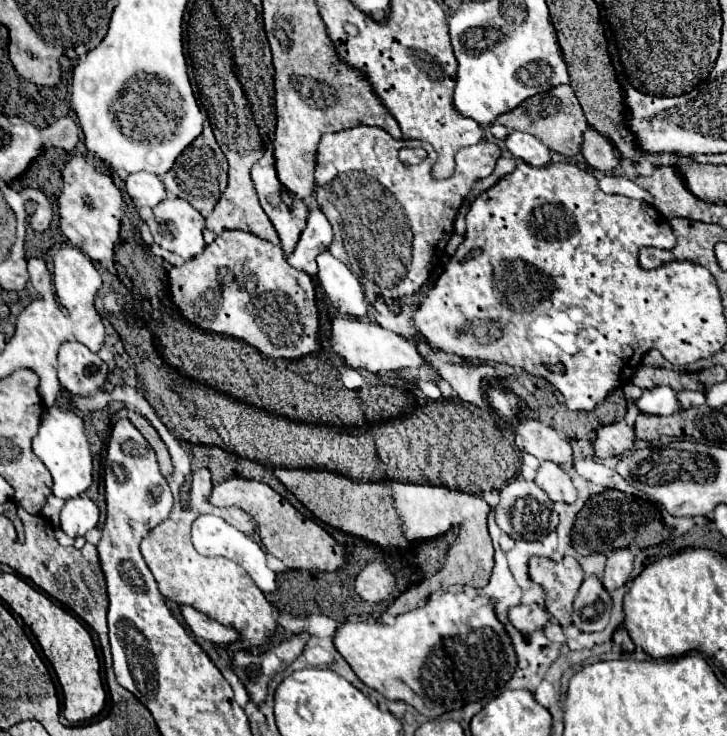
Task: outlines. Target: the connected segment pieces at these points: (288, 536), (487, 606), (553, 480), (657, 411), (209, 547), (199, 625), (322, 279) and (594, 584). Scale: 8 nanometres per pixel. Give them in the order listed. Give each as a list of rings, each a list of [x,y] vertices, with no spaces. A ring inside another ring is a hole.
[[[227,479],[217,485],[217,493],[223,493],[223,505],[237,505],[247,511],[259,525],[259,537],[265,549],[281,559],[291,569],[319,569],[335,571],[347,559],[347,551],[337,543],[321,525],[301,515],[289,501],[285,501],[269,485],[251,479]]]
[[[463,591],[433,597],[423,607],[399,615],[395,625],[383,625],[377,621],[343,621],[333,635],[333,645],[337,653],[349,663],[359,681],[379,691],[385,699],[399,699],[413,705],[429,719],[497,693],[505,687],[507,679],[517,667],[511,639],[505,627],[495,619],[493,601],[485,597],[469,599]]]
[[[543,461],[535,483],[551,495],[551,501],[563,501],[563,503],[573,503],[577,499],[577,489],[573,487],[573,481],[565,469],[561,469],[557,463]]]
[[[663,385],[645,389],[643,395],[633,401],[633,405],[643,415],[671,415],[679,409],[677,393],[671,387],[663,387]]]
[[[219,517],[207,519],[203,525],[205,547],[197,547],[201,555],[221,555],[239,563],[263,593],[275,591],[275,573],[265,563],[265,551],[245,533],[231,527]],[[207,521],[211,525],[207,527]]]
[[[179,605],[179,609],[181,609],[183,621],[185,621],[187,627],[195,633],[195,637],[213,641],[213,643],[217,643],[217,645],[227,645],[227,643],[231,643],[231,641],[237,639],[237,631],[235,631],[235,629],[219,625],[217,621],[209,619],[207,615],[199,613],[197,609],[193,609],[193,607],[189,607],[189,605]]]
[[[321,253],[317,257],[319,273],[317,279],[325,289],[329,301],[345,315],[359,321],[367,319],[367,303],[359,279],[347,269],[345,263],[337,261],[331,253]]]
[[[587,577],[573,601],[573,625],[583,633],[603,631],[609,623],[611,595],[597,577]]]

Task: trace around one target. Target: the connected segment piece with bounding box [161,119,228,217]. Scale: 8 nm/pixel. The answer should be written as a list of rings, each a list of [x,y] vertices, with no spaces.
[[[205,119],[203,123],[203,133],[199,135],[199,139],[195,139],[195,143],[191,143],[191,147],[187,147],[183,151],[183,155],[179,155],[179,159],[175,161],[175,165],[171,167],[171,171],[167,171],[161,181],[165,183],[165,187],[175,193],[179,199],[189,201],[201,215],[209,215],[213,211],[213,207],[217,205],[219,197],[227,187],[228,181],[228,163],[223,155],[209,121]]]

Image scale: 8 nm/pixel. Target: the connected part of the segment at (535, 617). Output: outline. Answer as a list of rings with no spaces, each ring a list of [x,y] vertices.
[[[517,605],[509,609],[507,617],[517,631],[523,631],[527,635],[541,629],[547,623],[549,613],[539,605]]]

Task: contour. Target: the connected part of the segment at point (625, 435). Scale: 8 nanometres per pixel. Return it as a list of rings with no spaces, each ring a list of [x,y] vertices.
[[[613,423],[613,425],[603,425],[597,431],[597,439],[593,441],[593,455],[607,459],[607,457],[617,457],[631,449],[635,443],[635,431],[629,425],[623,423]]]

